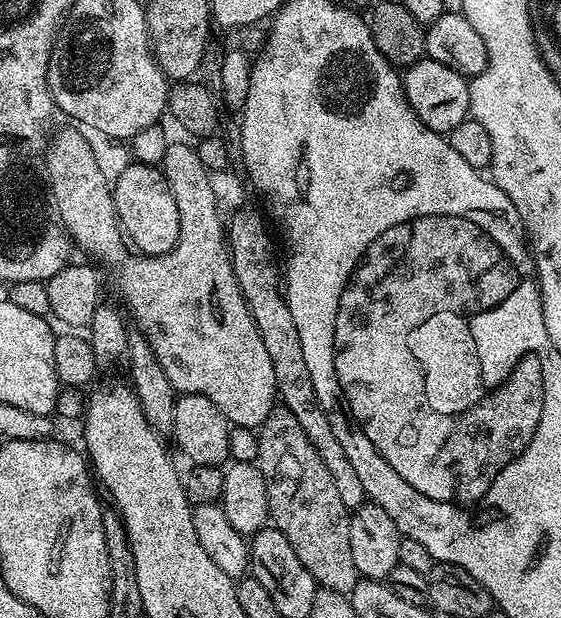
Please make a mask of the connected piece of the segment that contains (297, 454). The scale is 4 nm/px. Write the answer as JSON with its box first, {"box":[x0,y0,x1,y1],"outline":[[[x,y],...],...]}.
{"box":[257,405,360,596],"outline":[[[279,405],[257,431],[259,457],[257,466],[267,482],[267,513],[270,522],[293,545],[293,553],[313,573],[322,590],[350,596],[359,584],[360,573],[353,565],[353,548],[349,546],[351,515],[345,501],[337,494],[337,485],[325,469],[325,461],[313,449],[309,437],[295,424],[286,407]]]}

